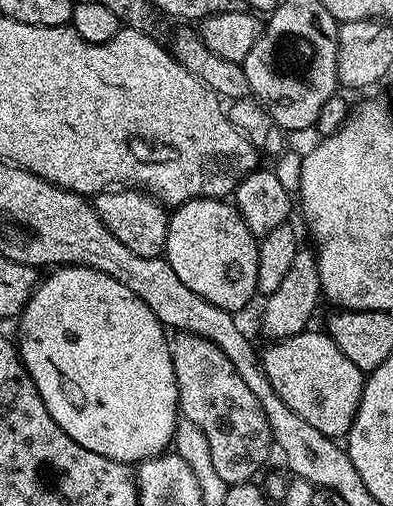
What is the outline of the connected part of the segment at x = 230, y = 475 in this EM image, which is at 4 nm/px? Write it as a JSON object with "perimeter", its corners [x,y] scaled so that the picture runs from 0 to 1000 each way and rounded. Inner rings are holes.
{"perimeter":[[[450,656],[438,666],[435,686],[458,820],[517,850],[537,889],[539,919],[573,957],[644,949],[672,921],[684,885],[690,893],[697,883],[684,836],[664,798],[649,794],[649,779],[639,779],[628,755],[598,739],[588,708],[578,708],[547,676],[527,676],[527,668],[506,668],[483,656]]]}

